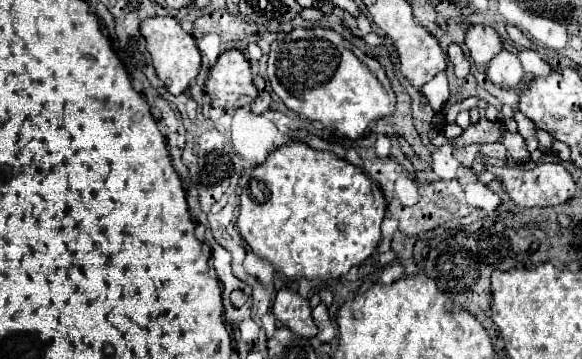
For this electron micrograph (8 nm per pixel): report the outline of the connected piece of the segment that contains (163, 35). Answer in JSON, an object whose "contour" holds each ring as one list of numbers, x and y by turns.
{"contour":[[149,17,141,23,141,33,147,39,147,51,153,57,153,67,171,95,181,95,197,77,201,69,201,53,197,49,195,37,185,33,173,17]]}

